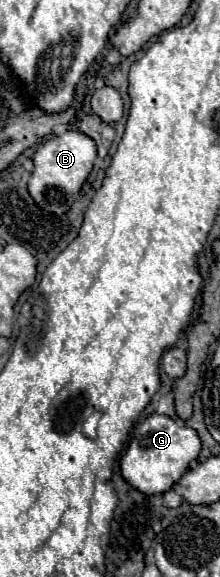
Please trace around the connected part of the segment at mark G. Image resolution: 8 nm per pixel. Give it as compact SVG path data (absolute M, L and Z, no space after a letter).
M152 414L142 424L138 424L132 432L132 442L128 444L128 450L120 458L120 474L132 488L136 488L142 494L164 494L172 488L172 482L188 470L188 464L198 458L200 454L200 438L196 430L188 426L180 426L170 416Z

